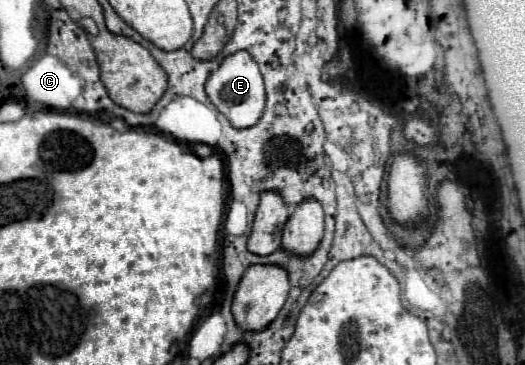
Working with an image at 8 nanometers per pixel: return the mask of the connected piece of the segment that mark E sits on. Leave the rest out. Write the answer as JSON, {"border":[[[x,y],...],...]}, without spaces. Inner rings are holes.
{"border":[[[236,51],[232,55],[224,57],[220,67],[208,75],[206,95],[212,101],[212,105],[228,117],[232,127],[244,129],[244,127],[256,125],[262,115],[266,95],[264,95],[262,73],[260,73],[256,61],[252,59],[252,55],[248,51]]]}

